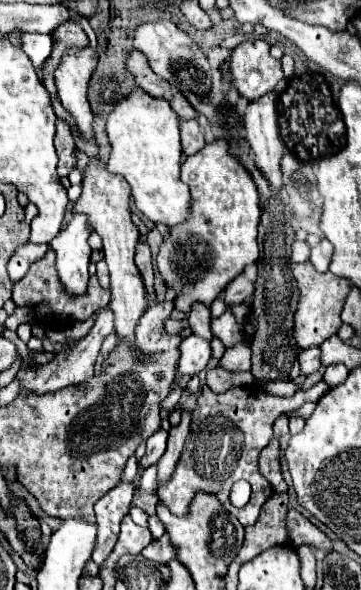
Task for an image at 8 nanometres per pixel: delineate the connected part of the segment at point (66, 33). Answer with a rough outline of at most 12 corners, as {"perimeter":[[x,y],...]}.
{"perimeter":[[78,23],[54,31],[54,51],[42,73],[54,75],[66,49],[82,49],[88,37]]}

